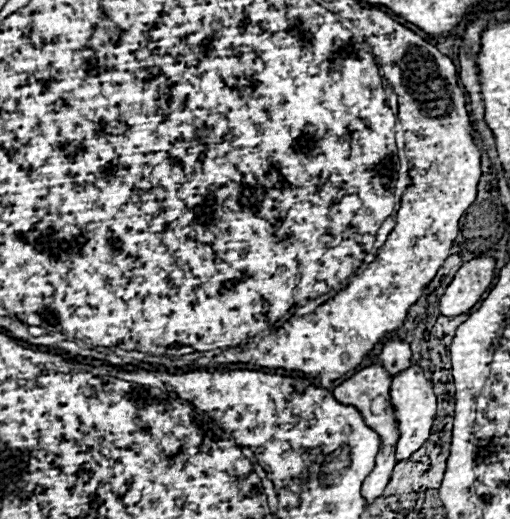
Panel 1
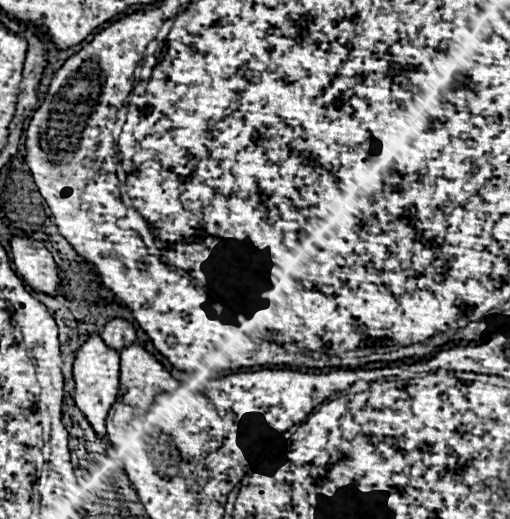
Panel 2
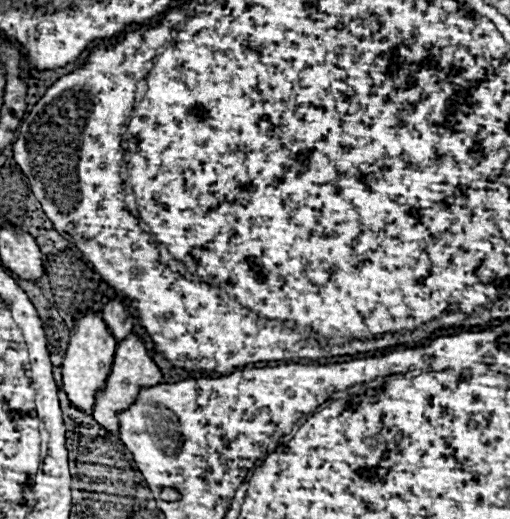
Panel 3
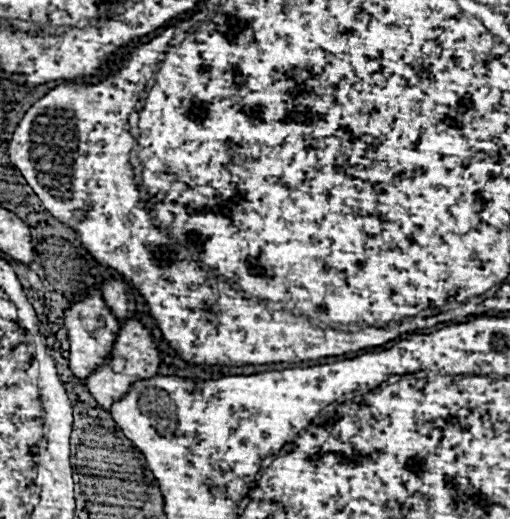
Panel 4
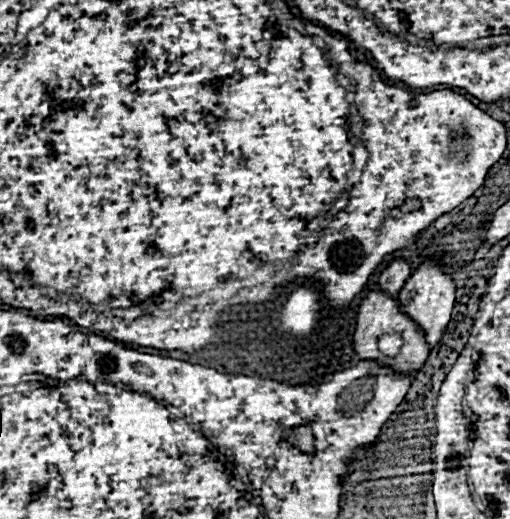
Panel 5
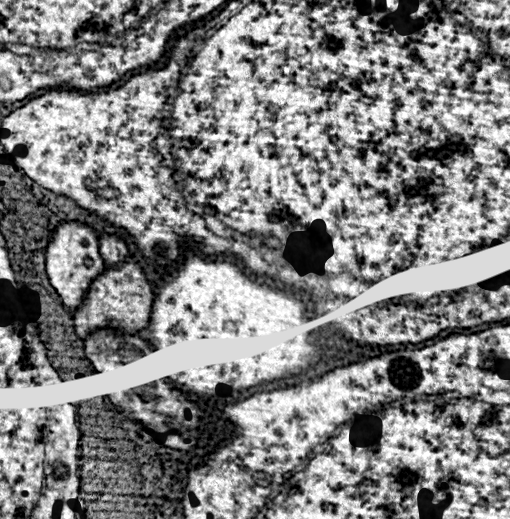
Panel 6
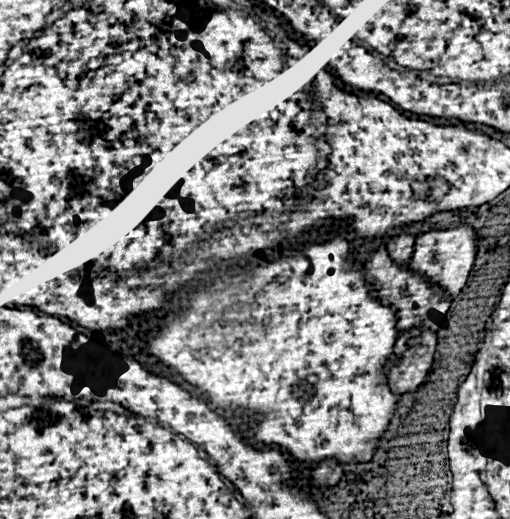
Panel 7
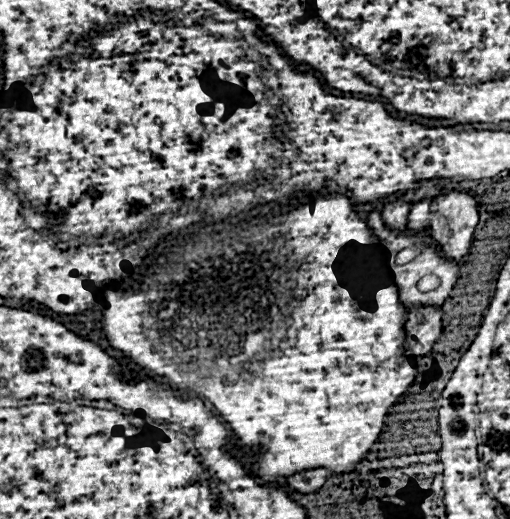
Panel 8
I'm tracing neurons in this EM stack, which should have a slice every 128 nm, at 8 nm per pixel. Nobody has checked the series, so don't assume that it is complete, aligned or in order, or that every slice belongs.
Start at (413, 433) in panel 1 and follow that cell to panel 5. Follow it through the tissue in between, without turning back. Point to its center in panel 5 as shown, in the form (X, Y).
(428, 298)

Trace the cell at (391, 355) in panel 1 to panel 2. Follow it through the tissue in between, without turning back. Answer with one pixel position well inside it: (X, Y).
(118, 334)

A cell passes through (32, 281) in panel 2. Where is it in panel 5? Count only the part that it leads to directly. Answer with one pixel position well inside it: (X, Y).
(508, 220)

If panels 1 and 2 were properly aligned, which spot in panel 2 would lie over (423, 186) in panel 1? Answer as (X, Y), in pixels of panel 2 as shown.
(91, 181)

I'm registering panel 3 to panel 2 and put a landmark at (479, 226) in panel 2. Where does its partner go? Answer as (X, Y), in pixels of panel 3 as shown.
(484, 221)

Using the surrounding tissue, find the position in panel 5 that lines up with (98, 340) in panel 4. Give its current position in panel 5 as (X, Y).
(411, 340)

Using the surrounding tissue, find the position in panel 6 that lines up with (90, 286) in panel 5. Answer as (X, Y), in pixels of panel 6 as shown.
(422, 298)

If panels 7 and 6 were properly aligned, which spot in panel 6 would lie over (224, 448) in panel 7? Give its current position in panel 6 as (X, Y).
(298, 450)

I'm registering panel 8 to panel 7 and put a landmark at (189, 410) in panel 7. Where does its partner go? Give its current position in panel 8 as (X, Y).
(180, 398)

